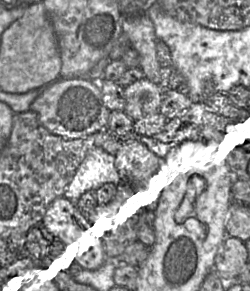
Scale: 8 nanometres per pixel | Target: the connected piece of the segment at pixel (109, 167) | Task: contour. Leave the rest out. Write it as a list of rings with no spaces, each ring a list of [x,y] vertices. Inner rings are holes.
[[[101,146],[93,149],[86,157],[68,186],[64,197],[77,205],[86,192],[97,191],[105,184],[119,186],[122,183],[118,164],[103,151]]]

